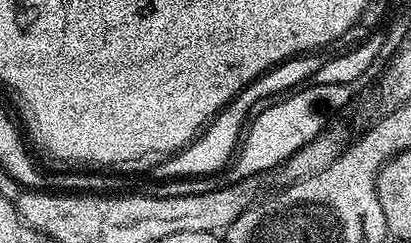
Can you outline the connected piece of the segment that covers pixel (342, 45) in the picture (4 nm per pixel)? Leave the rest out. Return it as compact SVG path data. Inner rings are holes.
M352 29L328 43L325 49L316 49L310 53L296 55L294 59L276 62L275 66L267 70L264 75L252 78L251 84L241 94L235 96L214 119L210 120L207 126L183 150L176 152L170 159L166 159L163 163L152 168L149 171L150 177L179 179L182 175L211 175L214 171L219 170L219 172L222 172L230 164L241 142L241 136L244 134L245 124L248 122L249 116L260 104L278 96L280 93L290 92L300 85L314 80L317 69L321 69L321 65L325 65L325 61L329 61L333 57L341 57L341 53L349 53L349 49L361 45L361 41L365 41L367 37L368 32L366 30Z

